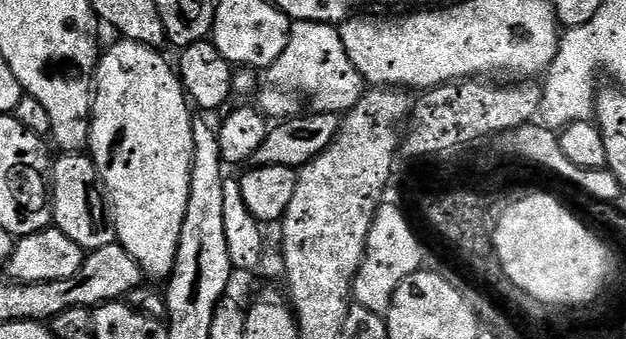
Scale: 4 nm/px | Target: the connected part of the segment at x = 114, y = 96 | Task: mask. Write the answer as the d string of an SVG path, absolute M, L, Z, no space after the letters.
M131 39L117 41L110 48L101 52L96 68L96 82L92 87L94 97L94 109L90 112L90 145L88 154L98 166L100 182L104 188L105 198L108 200L108 211L114 221L114 233L116 241L126 252L140 265L143 276L154 279L169 280L174 272L176 253L180 245L180 229L184 225L184 213L188 209L188 189L190 188L190 174L192 173L192 161L194 160L194 120L190 115L192 104L186 98L186 90L182 87L182 81L178 78L177 70L168 60L162 56L161 50L149 47L143 43L137 43Z

